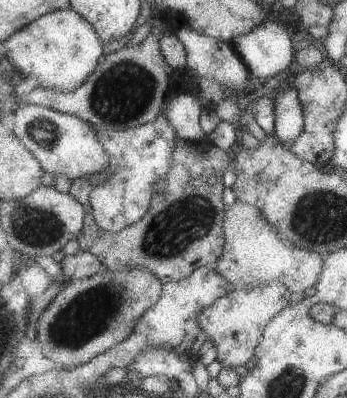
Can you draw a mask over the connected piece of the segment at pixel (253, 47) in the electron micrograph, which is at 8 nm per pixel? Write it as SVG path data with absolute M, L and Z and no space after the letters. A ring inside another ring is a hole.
M264 20L260 26L252 28L252 32L242 34L231 41L234 49L243 57L243 61L250 69L251 78L256 78L264 83L268 83L271 77L284 72L290 68L294 62L294 44L288 36L288 32L280 23Z

